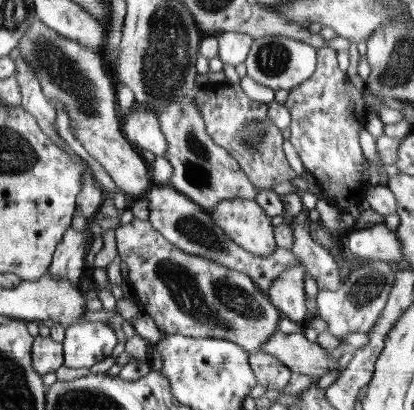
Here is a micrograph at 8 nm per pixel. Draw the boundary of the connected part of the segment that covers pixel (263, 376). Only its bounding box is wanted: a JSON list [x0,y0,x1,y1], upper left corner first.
[249,351,293,389]

